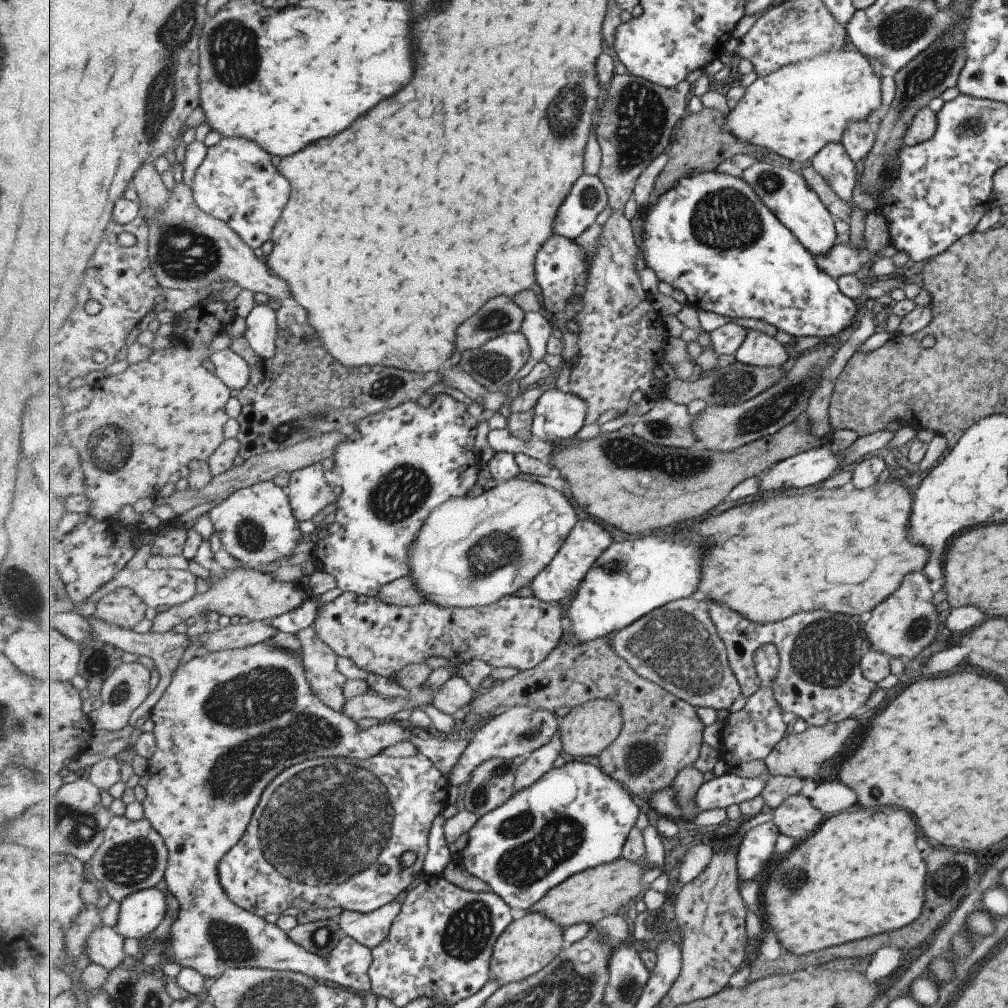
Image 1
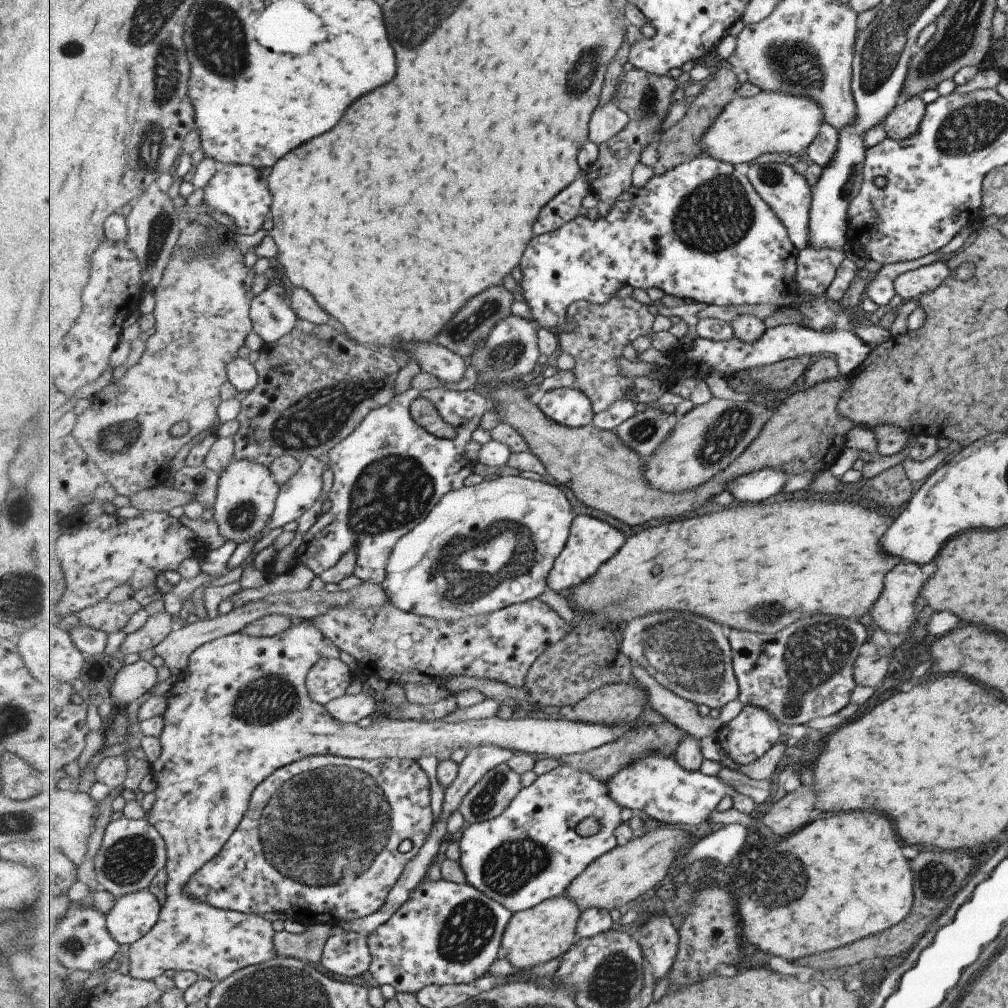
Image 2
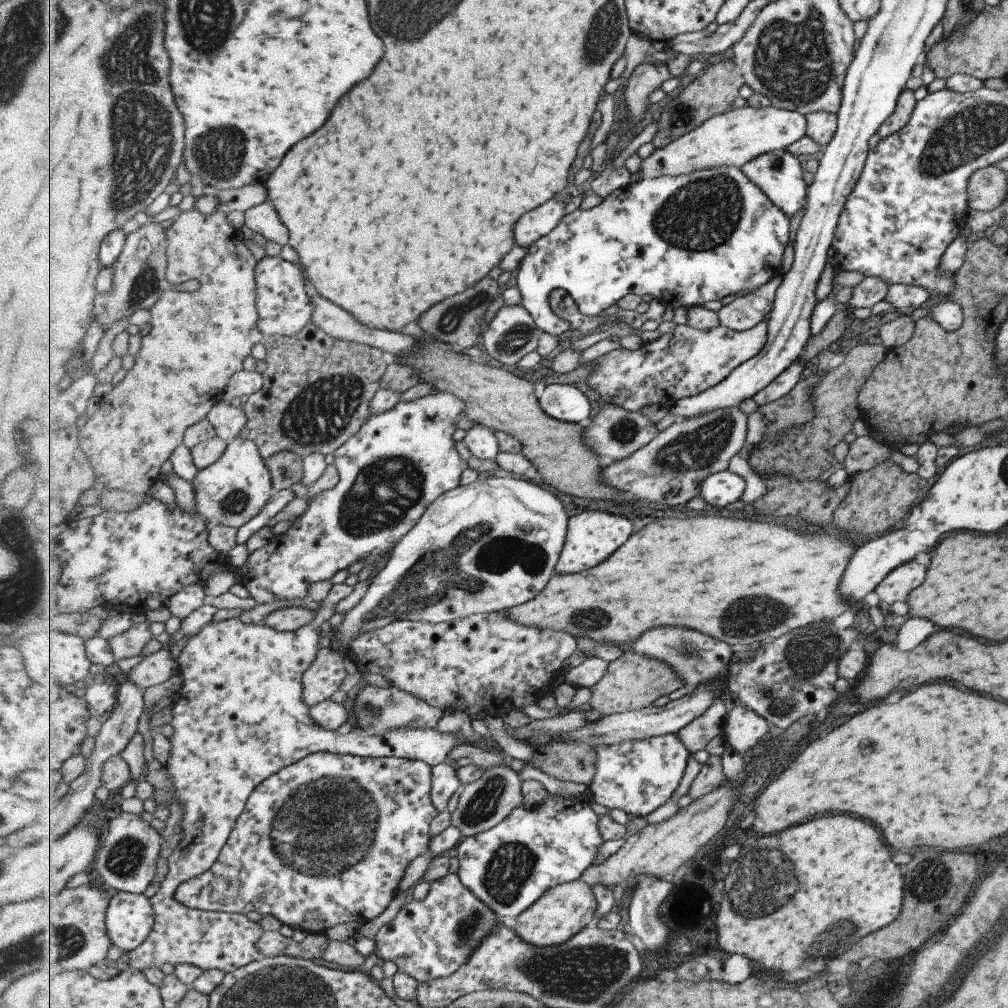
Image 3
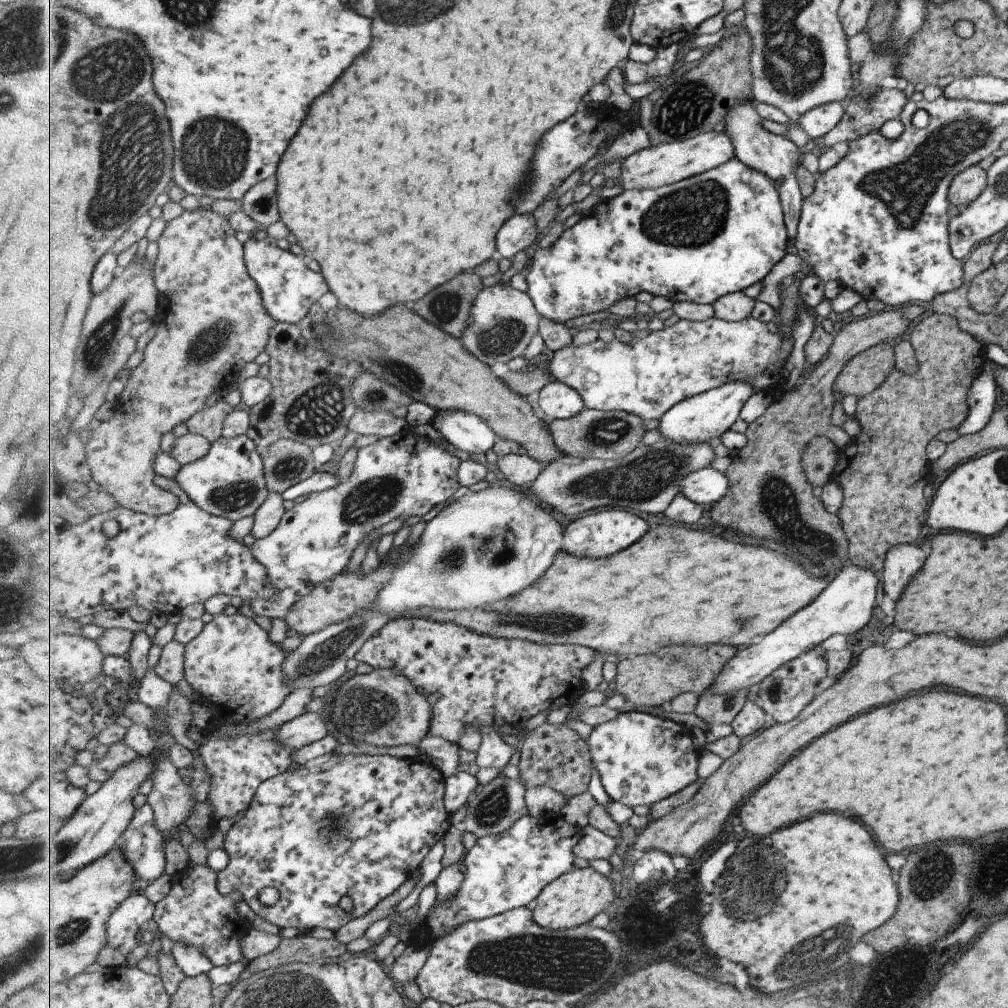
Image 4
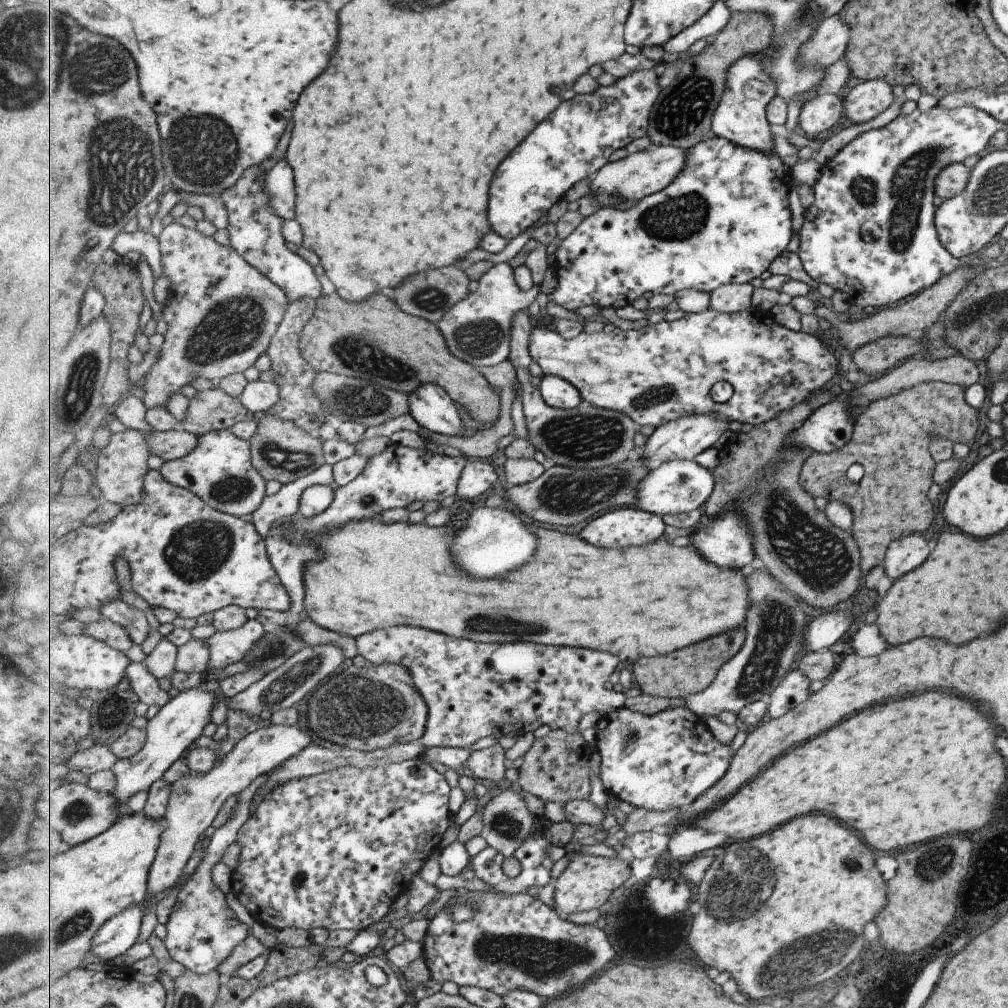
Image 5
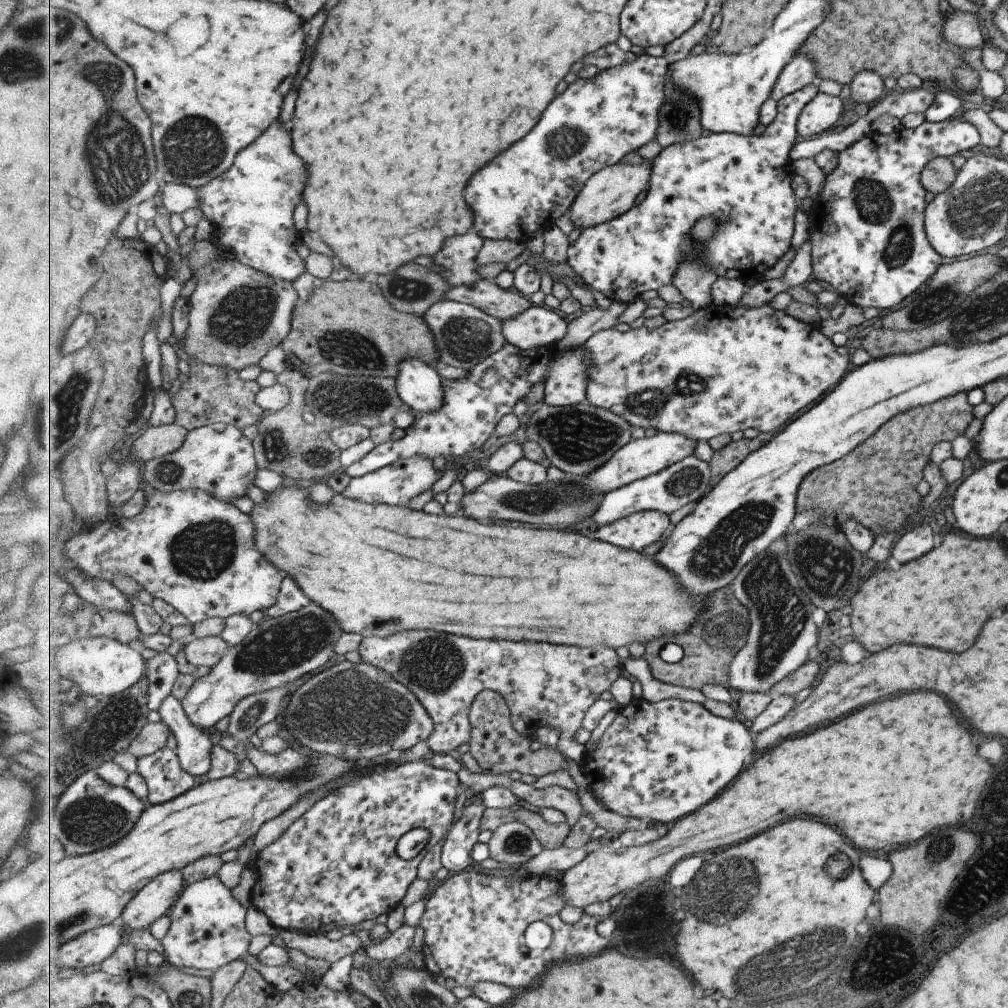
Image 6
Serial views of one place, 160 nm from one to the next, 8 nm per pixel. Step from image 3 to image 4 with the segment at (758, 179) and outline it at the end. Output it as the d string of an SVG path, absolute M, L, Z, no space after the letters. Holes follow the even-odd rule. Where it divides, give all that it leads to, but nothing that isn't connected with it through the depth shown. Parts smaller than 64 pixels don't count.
M752 95L744 101L734 104L724 118L725 130L733 139L734 146L737 147L737 156L744 163L747 163L747 166L764 172L776 182L786 215L787 238L793 242L798 233L804 201L795 172L797 172L797 167L801 165L804 151L795 146L795 142L790 138L769 132L761 122L763 117L759 114L756 104L757 100Z

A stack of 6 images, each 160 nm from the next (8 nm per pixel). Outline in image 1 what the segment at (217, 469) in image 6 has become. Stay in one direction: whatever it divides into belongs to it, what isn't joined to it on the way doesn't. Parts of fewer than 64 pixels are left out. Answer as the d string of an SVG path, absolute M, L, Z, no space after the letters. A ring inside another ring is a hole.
M274 480L236 490L209 512L222 548L248 568L267 566L271 562L277 564L275 568L286 564L287 554L293 552L302 535L289 496Z

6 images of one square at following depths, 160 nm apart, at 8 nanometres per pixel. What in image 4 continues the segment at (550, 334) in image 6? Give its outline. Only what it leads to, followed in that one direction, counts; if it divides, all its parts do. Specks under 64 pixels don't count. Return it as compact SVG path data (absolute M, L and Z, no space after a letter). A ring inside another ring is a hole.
M717 316L704 321L680 319L670 327L651 331L644 338L634 337L628 343L615 337L610 342L597 338L586 345L564 346L553 352L549 370L555 380L564 382L580 392L589 409L627 411L645 421L660 420L680 402L719 388L728 382L752 383L757 392L769 394L771 391L763 391L761 386L769 380L751 378L751 358L755 362L761 360L773 344L777 344L777 326L772 321L761 322L752 317L728 321Z

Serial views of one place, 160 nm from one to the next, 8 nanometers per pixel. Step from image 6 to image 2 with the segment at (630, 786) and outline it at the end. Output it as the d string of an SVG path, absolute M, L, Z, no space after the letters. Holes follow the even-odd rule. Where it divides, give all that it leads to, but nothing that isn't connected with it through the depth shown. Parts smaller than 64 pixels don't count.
M647 753L638 761L627 765L615 774L607 786L610 787L611 798L623 808L629 808L633 814L643 812L650 818L660 821L664 825L687 824L697 826L707 820L707 816L717 808L723 796L734 796L738 791L723 782L723 779L703 774L701 770L686 769L676 755Z

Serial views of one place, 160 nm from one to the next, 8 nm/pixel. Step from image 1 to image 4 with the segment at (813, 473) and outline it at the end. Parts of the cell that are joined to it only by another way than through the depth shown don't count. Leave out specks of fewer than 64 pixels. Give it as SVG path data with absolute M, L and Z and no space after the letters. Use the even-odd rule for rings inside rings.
M711 466L689 473L679 484L679 493L701 505L716 503L730 489L729 477Z

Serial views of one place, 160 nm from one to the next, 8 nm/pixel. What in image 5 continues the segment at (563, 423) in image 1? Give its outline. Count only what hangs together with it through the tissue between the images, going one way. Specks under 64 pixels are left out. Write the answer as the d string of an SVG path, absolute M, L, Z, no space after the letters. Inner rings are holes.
M544 376L540 391L547 404L560 409L574 409L584 401L581 391L572 382L560 376Z

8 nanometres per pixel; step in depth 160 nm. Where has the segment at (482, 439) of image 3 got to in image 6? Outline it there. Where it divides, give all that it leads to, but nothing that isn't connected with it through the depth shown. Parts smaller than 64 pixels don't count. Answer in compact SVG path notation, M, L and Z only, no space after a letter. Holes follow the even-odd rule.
M407 357L398 367L398 391L407 408L424 413L442 409L444 379L431 363Z

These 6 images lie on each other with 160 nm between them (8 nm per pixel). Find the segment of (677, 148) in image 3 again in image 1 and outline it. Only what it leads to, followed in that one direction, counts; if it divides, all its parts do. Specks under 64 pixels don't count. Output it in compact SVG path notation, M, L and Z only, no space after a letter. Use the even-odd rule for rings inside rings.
M855 48L825 52L800 63L784 66L766 77L758 77L746 88L742 101L730 109L727 126L741 142L767 148L787 158L794 166L807 165L818 150L831 141L841 141L843 130L851 121L864 120L881 104L881 79L876 77L870 62Z

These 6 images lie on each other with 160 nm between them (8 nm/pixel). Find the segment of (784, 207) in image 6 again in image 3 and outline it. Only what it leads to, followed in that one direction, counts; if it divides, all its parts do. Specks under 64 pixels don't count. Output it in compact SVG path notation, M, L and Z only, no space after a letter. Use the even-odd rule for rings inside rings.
M714 167L704 170L697 170L696 172L680 175L680 176L661 176L660 178L645 178L635 180L629 186L623 189L615 190L615 193L610 197L605 198L602 202L591 208L590 210L577 209L572 214L563 218L563 221L547 236L543 236L535 245L532 245L526 255L523 257L518 266L518 274L516 278L516 285L522 295L521 305L525 306L527 312L533 316L533 320L539 329L543 332L553 334L553 336L567 335L568 326L559 319L555 314L554 307L551 306L551 294L555 290L567 290L577 304L579 304L579 311L582 315L595 316L601 315L601 312L607 310L621 298L625 298L627 294L636 294L638 296L653 296L654 299L659 300L663 305L668 306L672 310L676 308L697 307L707 302L723 300L727 296L734 296L741 291L755 291L762 289L771 282L771 280L778 277L781 271L781 264L783 262L783 254L787 250L787 244L791 240L791 218L771 201L763 190L754 184L743 172L742 168L737 167Z

